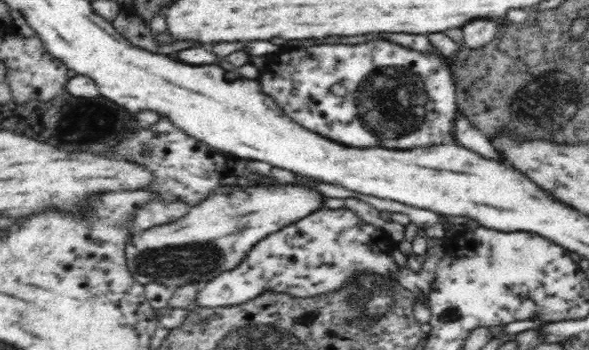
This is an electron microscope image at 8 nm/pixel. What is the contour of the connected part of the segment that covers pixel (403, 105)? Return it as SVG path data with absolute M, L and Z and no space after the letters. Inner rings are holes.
M369 41L363 45L315 45L307 49L293 49L287 53L279 51L275 55L269 56L269 61L264 69L258 73L257 81L260 81L262 92L270 95L275 104L289 117L293 122L300 124L301 127L322 135L323 137L346 145L346 147L384 147L385 149L413 149L413 147L429 147L429 145L441 145L451 137L451 129L455 126L456 121L456 83L452 76L452 70L449 65L429 53L413 51L389 41Z

